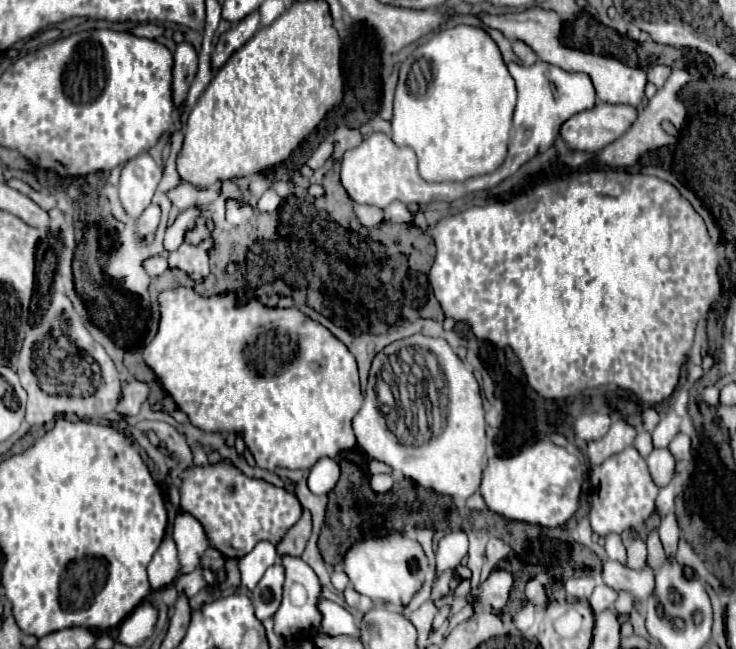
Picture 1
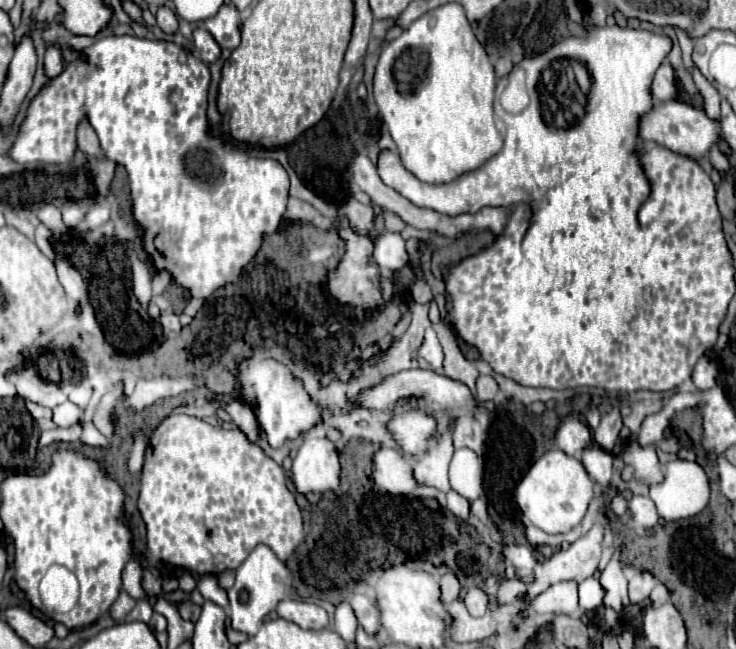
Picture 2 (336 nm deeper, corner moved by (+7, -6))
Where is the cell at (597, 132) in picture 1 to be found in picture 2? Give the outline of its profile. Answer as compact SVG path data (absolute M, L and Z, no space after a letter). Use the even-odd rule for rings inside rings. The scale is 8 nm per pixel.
M666 101L666 103L654 103L652 111L644 113L638 121L638 139L640 141L656 141L658 145L688 155L692 159L704 157L708 149L718 141L720 137L720 125L706 117L702 109L694 109L686 103L678 101Z

